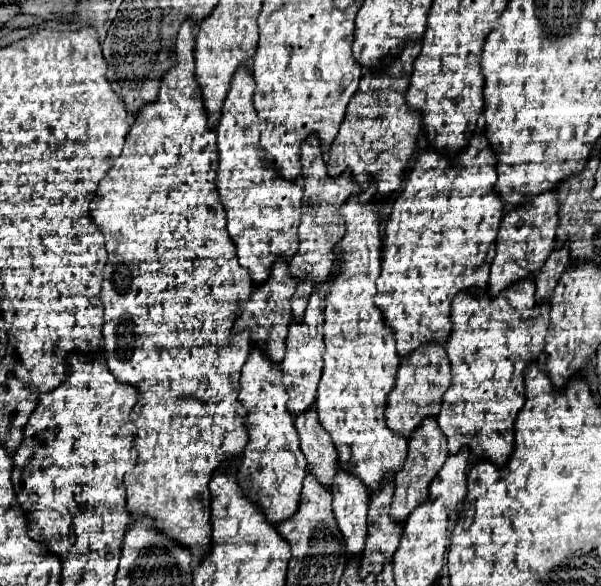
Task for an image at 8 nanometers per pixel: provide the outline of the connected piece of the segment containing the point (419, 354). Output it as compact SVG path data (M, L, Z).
M428 342L420 348L412 350L410 354L400 358L396 384L388 394L388 406L386 406L386 424L394 428L394 432L402 436L410 436L414 428L426 418L426 416L438 416L442 394L446 392L446 386L450 386L450 364L446 358L444 344L440 342Z

